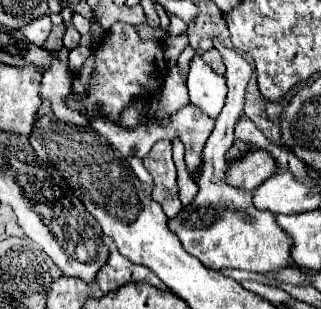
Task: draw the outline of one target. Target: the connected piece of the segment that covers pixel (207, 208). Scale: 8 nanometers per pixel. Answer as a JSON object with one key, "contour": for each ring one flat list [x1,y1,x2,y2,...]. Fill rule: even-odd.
{"contour":[[216,37,212,41,214,41,214,47,220,51,228,69,226,71,226,81,228,81,226,105,216,117,216,127,212,135,208,137,204,153,202,153,204,171,198,179,200,191,194,203,188,207,188,211,182,209,176,219,170,219,168,227,178,235,178,239,182,241,188,253,198,257,210,269,242,269,242,271,254,271,254,273,280,271,292,263,292,257,290,257,292,237,276,223,274,213,260,211,252,205,250,201,252,195,248,191,226,183,228,167,224,161,224,153,234,143,234,125,242,113,245,92,253,69,244,57,236,55,232,49,226,49],[240,195,246,195,246,209,236,209,236,205,232,205,232,201,238,199]]}

